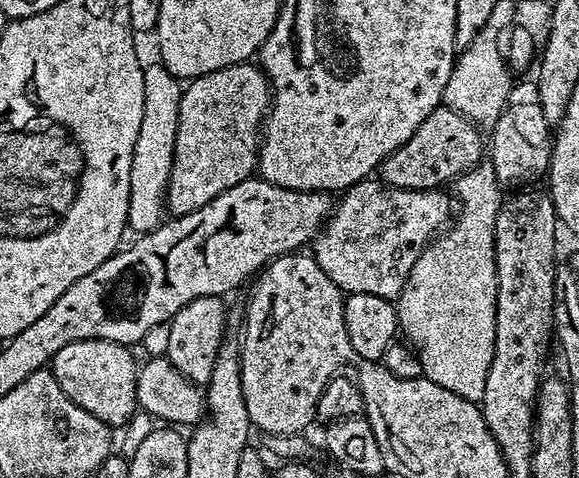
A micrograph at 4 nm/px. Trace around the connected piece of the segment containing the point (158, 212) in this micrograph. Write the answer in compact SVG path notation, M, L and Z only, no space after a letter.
M161 62L147 63L144 74L144 118L140 134L136 134L136 150L132 150L132 174L128 190L128 224L135 233L150 232L164 220L166 187L172 174L172 158L176 146L176 122L180 114L183 85Z

